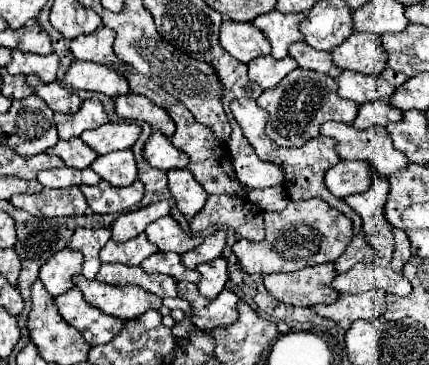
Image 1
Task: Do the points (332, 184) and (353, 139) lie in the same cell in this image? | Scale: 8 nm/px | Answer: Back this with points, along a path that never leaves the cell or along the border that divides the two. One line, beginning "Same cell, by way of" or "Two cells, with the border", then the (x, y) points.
Two cells, with the border (341, 159), (347, 161), (367, 162), (369, 164), (370, 170), (372, 171), (373, 177)

